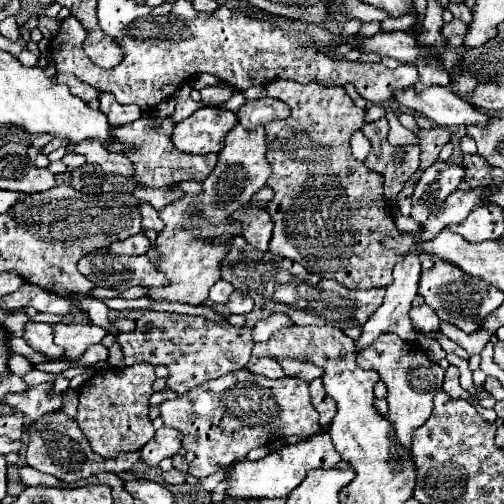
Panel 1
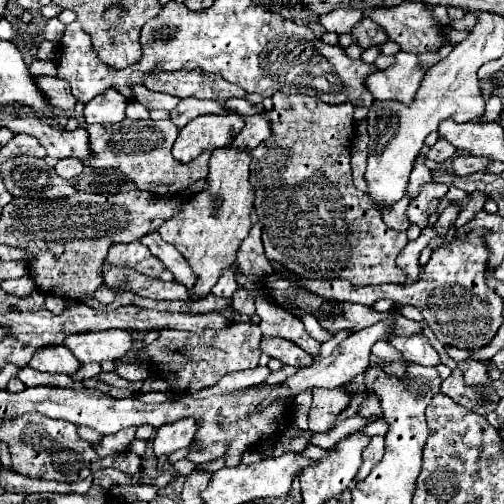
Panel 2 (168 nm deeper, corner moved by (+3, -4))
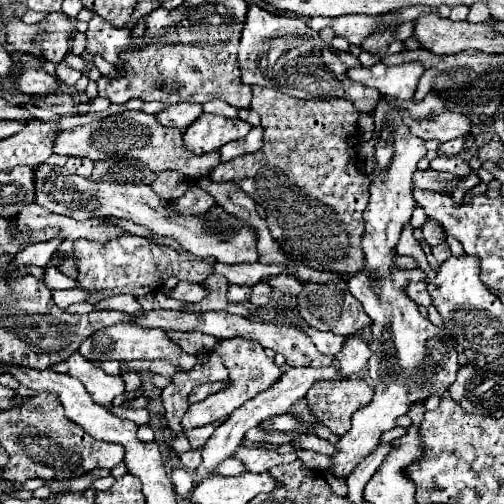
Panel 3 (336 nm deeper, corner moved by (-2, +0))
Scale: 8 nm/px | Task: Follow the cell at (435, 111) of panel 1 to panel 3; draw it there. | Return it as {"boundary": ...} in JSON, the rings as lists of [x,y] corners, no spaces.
{"boundary":[[[377,62],[369,68],[363,68],[363,66],[349,68],[347,76],[353,82],[361,82],[363,86],[379,90],[381,96],[409,100],[413,98],[413,92],[423,72],[425,70],[419,62],[407,62],[399,66],[387,66],[383,62]]]}

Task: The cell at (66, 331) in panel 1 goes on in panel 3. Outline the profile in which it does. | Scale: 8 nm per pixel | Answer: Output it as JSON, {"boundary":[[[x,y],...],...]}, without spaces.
{"boundary":[[[115,324],[109,328],[101,328],[99,332],[95,332],[93,336],[89,336],[79,352],[95,362],[103,362],[103,360],[119,360],[119,362],[129,362],[129,360],[169,360],[175,362],[175,366],[181,366],[181,370],[191,370],[195,364],[195,358],[185,354],[171,338],[165,330],[153,330],[153,328],[145,328],[139,324]]]}

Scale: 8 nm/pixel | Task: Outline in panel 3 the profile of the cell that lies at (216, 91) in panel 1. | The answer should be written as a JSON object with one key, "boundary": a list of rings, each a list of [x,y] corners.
{"boundary":[[[179,102],[179,104],[171,104],[165,110],[161,110],[155,118],[159,120],[159,124],[171,126],[171,128],[179,128],[185,130],[191,122],[195,122],[199,118],[199,114],[203,114],[201,104],[191,104],[191,102]]]}

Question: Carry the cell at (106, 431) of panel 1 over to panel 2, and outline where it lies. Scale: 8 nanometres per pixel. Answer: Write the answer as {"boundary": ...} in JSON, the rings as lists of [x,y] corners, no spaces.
{"boundary":[[[126,428],[126,430],[120,430],[116,434],[102,436],[102,440],[98,444],[92,444],[92,448],[94,448],[94,452],[98,452],[98,456],[120,454],[120,452],[128,450],[128,446],[134,438],[136,438],[136,428]]]}

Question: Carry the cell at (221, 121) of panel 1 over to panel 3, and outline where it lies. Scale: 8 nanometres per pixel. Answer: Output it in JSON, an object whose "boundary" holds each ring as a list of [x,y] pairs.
{"boundary":[[[201,114],[195,124],[191,124],[183,134],[183,144],[187,150],[203,154],[219,150],[223,144],[247,136],[251,124],[239,118],[225,118],[217,114]]]}

